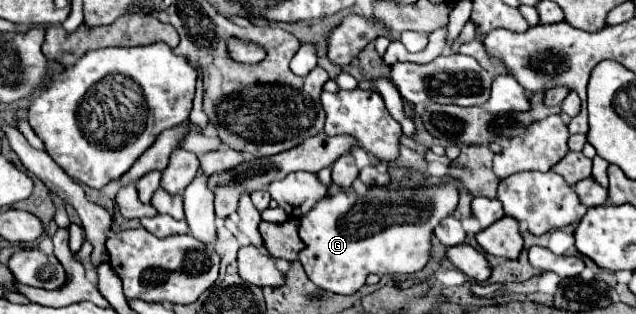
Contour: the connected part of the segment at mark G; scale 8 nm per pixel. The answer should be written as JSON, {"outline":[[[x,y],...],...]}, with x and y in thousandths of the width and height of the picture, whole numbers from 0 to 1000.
{"outline":[[[692,589],[673,602],[607,602],[607,596],[585,596],[572,627],[560,615],[513,621],[503,634],[491,672],[472,691],[472,761],[481,787],[472,799],[469,831],[475,838],[481,876],[494,908],[509,927],[553,939],[572,901],[579,869],[623,869],[623,876],[645,876],[664,857],[676,812],[676,748],[682,723],[704,691],[720,653],[720,602],[714,589]]]}

